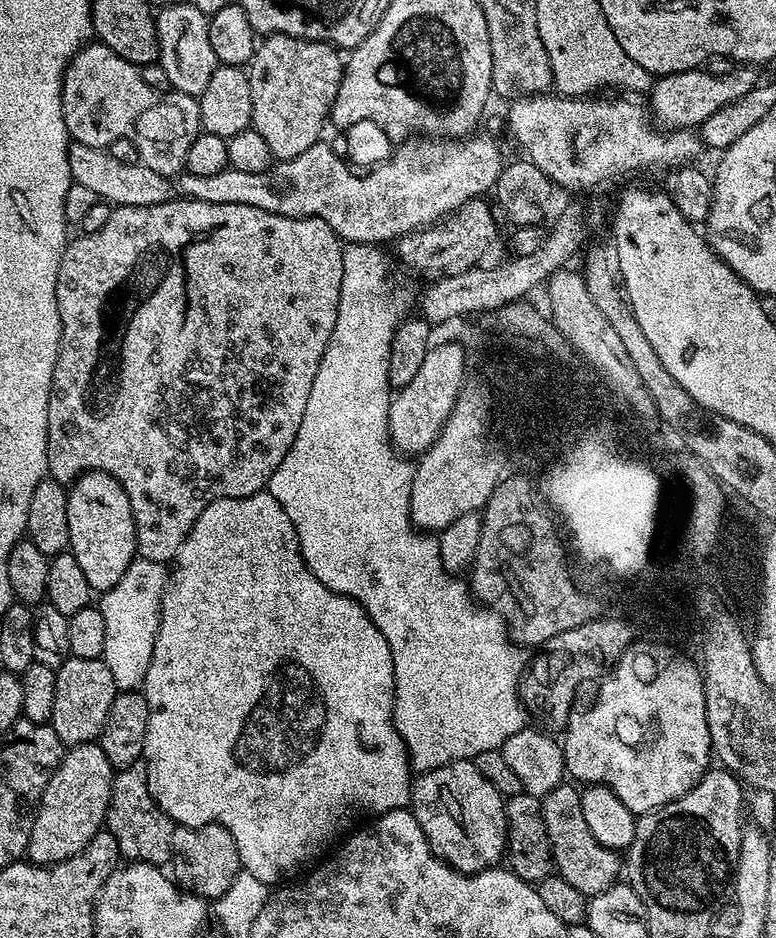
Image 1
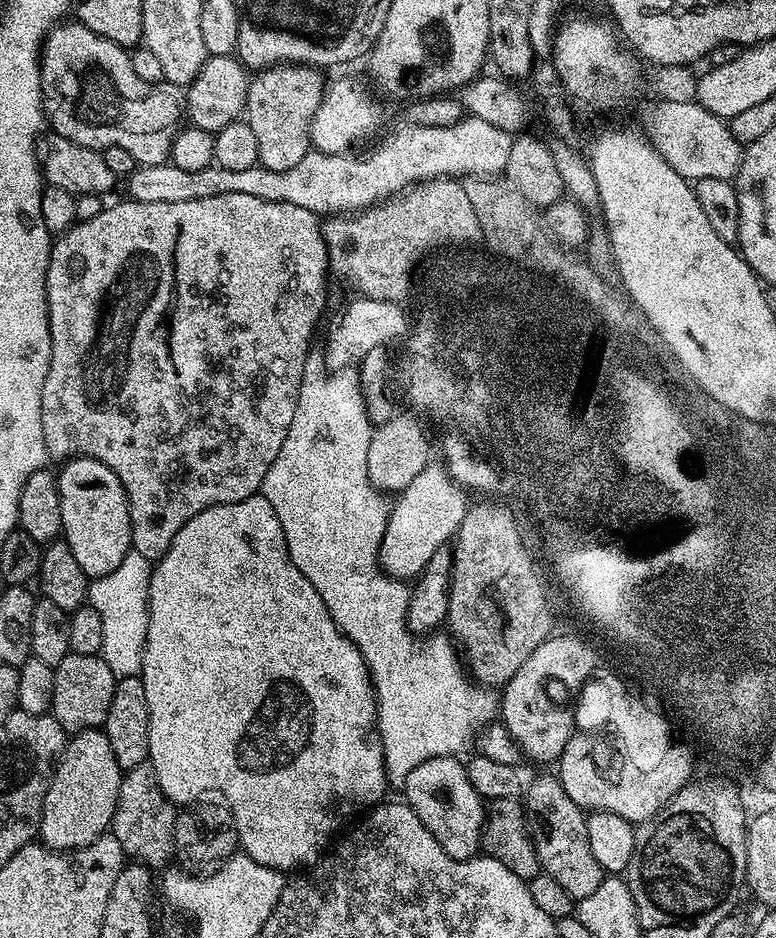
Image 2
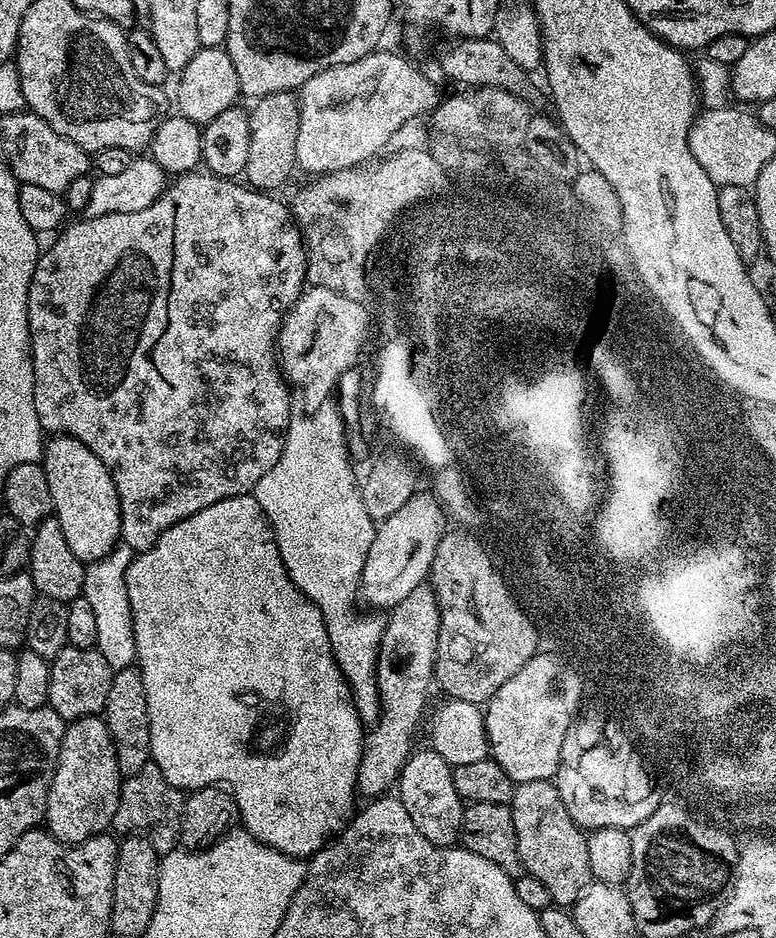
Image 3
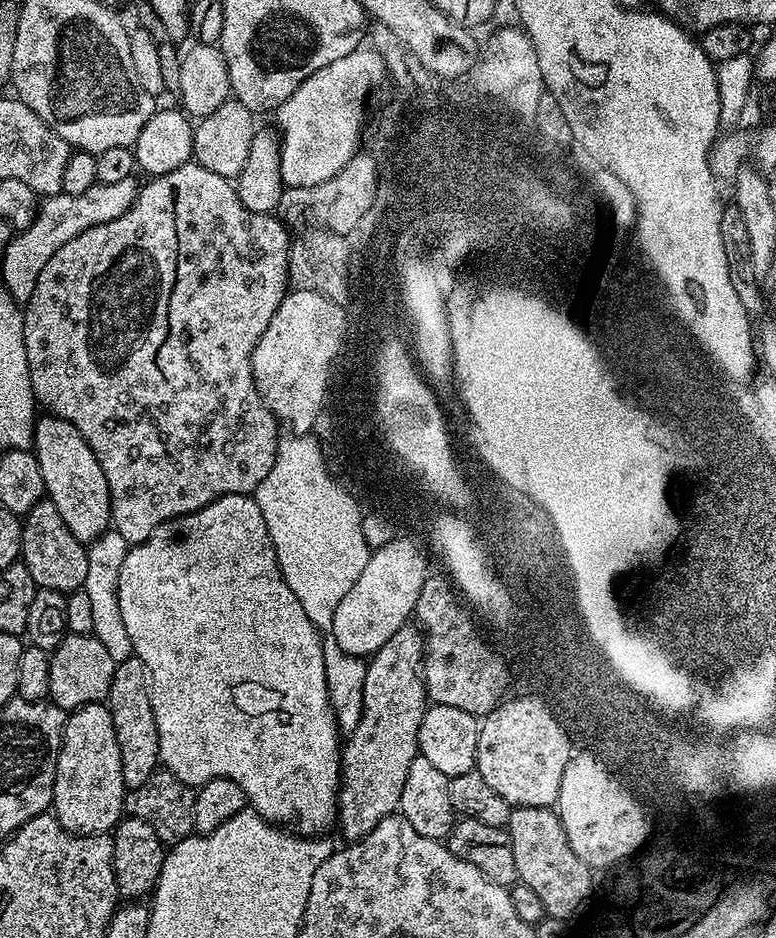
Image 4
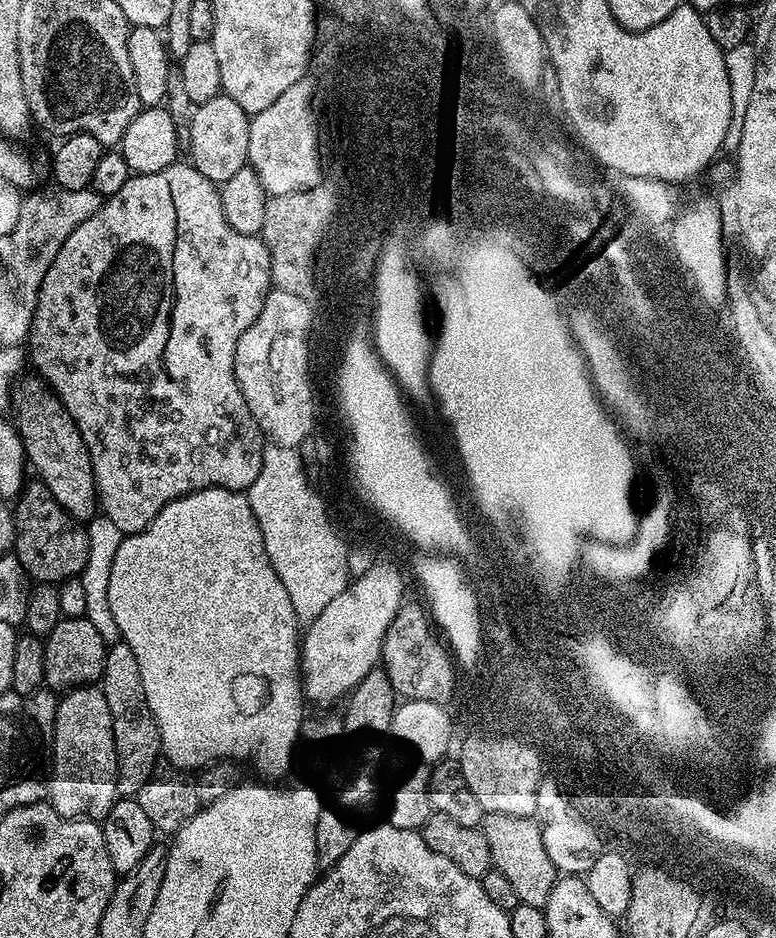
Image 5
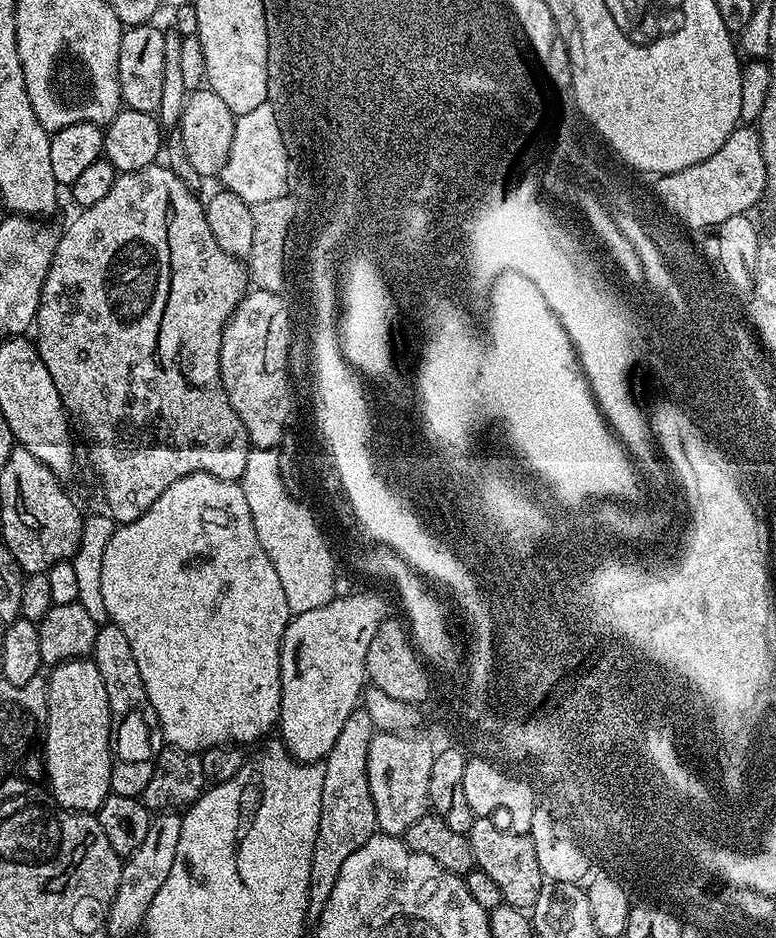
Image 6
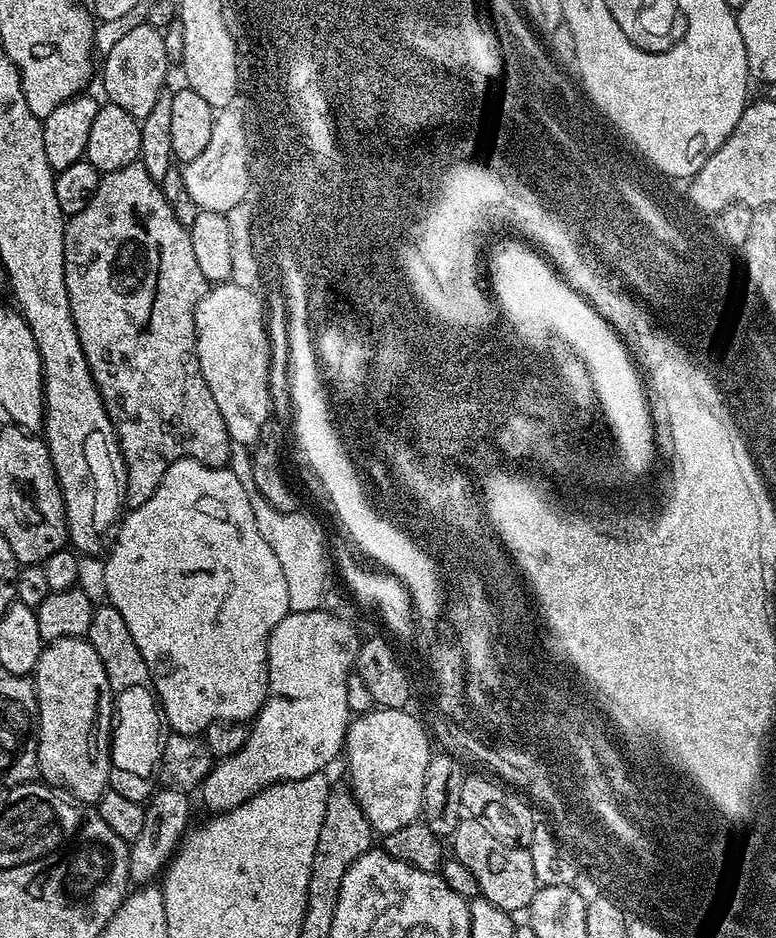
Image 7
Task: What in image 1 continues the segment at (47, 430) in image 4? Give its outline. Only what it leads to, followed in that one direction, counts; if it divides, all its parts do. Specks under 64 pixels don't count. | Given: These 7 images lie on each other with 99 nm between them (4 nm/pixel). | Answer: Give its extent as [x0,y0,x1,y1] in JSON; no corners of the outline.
[68,472,137,594]

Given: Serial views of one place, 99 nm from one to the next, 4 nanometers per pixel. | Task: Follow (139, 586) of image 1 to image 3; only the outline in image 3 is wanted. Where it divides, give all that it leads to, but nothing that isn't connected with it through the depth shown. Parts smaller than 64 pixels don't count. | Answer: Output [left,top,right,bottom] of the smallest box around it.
[86,542,136,670]

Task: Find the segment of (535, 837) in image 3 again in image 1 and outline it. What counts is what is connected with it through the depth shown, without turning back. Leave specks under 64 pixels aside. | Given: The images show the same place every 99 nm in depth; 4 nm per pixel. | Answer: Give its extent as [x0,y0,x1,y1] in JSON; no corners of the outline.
[542,782,622,898]

